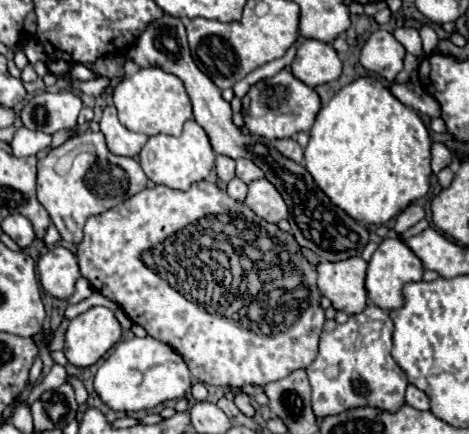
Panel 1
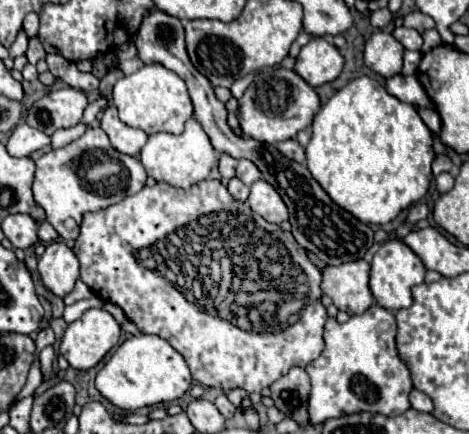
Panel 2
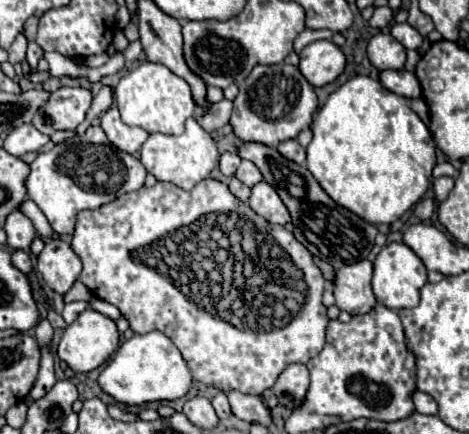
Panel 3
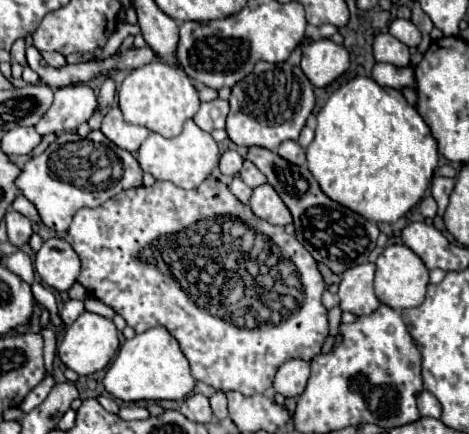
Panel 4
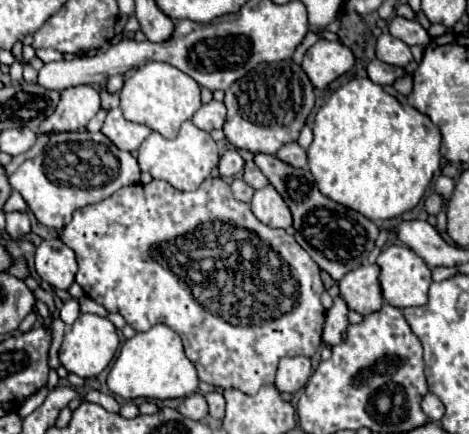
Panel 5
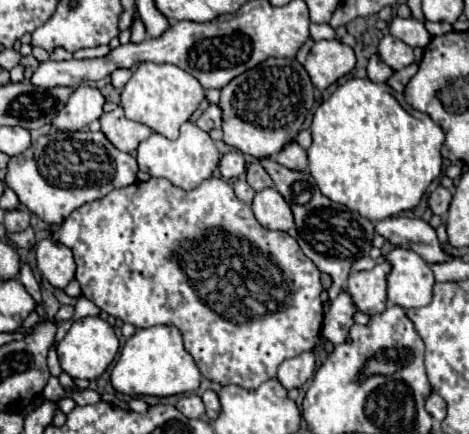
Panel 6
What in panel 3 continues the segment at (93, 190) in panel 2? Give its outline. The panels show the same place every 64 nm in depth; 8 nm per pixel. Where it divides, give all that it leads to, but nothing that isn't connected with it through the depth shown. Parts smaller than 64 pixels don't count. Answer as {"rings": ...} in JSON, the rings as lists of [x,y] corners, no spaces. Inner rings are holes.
{"rings":[[[90,126],[88,130],[92,130],[92,142],[88,142],[84,134],[66,140],[62,146],[56,146],[50,152],[40,152],[38,158],[30,164],[32,172],[26,180],[28,198],[38,204],[38,208],[46,214],[54,232],[62,236],[74,232],[78,212],[100,208],[116,200],[122,190],[126,192],[140,190],[146,178],[146,168],[142,166],[140,160],[114,148],[100,128]]]}

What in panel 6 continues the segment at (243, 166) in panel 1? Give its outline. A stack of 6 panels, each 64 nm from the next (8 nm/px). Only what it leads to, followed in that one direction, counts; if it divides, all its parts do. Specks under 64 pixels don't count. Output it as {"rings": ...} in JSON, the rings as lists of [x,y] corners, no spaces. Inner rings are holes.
{"rings":[[[250,160],[250,162],[248,162],[246,182],[248,182],[256,192],[274,186],[272,180],[270,180],[270,176],[264,172],[264,168],[260,168],[260,162],[258,162],[258,160]]]}

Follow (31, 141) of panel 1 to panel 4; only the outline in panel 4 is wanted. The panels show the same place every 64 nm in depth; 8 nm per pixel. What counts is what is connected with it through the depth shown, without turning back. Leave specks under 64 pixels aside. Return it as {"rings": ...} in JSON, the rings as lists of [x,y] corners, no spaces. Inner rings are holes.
{"rings":[[[20,126],[4,134],[2,150],[6,154],[30,154],[40,142],[42,142],[42,136],[32,126],[30,128]]]}

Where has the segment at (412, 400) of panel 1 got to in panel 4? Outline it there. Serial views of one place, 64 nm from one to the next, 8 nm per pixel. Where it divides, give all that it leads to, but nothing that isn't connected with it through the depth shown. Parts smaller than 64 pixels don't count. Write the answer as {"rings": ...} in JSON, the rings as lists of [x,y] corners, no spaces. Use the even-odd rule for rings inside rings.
{"rings":[[[420,392],[418,394],[418,410],[422,416],[432,416],[432,418],[440,418],[440,402],[430,394],[430,392]]]}

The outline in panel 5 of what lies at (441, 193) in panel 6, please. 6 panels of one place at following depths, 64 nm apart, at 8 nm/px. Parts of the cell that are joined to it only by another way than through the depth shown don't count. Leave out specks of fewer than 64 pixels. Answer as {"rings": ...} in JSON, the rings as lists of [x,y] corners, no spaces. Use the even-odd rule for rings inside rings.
{"rings":[[[432,192],[432,194],[426,198],[426,202],[424,202],[424,210],[426,210],[428,214],[436,216],[436,214],[442,210],[442,198],[440,198],[440,194]]]}

